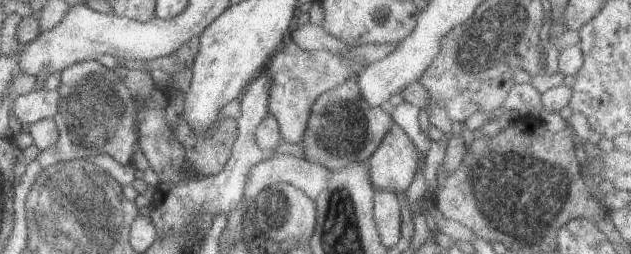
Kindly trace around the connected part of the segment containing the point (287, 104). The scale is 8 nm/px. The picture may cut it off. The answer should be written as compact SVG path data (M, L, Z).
M290 39L280 42L275 54L264 65L263 72L269 79L267 113L275 119L282 141L299 145L315 99L325 91L345 83L345 79L357 75L371 62L389 55L395 47L397 47L396 43L361 44L349 47L348 55L335 55L329 51L299 49Z

